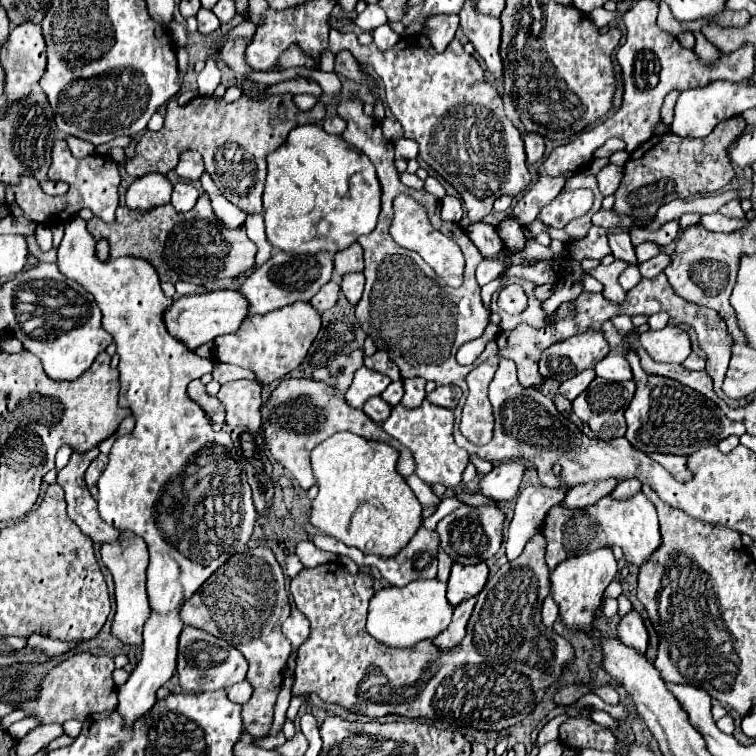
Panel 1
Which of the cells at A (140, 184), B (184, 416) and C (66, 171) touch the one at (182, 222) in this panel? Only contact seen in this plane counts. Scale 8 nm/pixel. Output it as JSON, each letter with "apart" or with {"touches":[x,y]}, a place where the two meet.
{"A":{"touches":[146,210]},"B":{"touches":[142,258]},"C":{"touches":[107,222]}}

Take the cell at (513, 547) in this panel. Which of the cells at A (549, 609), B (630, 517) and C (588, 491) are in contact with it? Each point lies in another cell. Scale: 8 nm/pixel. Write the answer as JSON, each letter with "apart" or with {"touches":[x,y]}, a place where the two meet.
{"A":"apart","B":{"touches":[546,516]},"C":{"touches":[563,497]}}

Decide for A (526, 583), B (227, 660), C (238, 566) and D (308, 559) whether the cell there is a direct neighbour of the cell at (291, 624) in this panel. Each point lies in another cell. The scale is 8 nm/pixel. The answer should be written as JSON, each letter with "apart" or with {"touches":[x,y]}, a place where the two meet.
{"A":{"touches":[309,626]},"B":"apart","C":{"touches":[284,634]},"D":"apart"}

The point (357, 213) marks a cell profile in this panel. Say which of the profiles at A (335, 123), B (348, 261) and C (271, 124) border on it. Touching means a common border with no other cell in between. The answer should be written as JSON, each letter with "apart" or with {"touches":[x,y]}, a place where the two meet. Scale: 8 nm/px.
{"A":{"touches":[328,132]},"B":{"touches":[346,247]},"C":{"touches":[271,152]}}

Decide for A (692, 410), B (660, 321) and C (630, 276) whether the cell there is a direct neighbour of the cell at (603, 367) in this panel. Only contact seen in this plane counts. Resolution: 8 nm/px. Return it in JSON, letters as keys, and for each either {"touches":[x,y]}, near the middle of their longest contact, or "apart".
{"A":{"touches":[628,364]},"B":"apart","C":"apart"}

